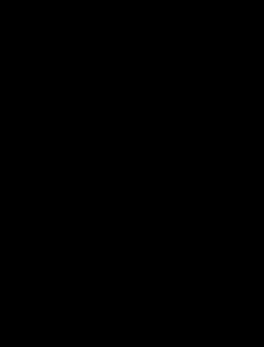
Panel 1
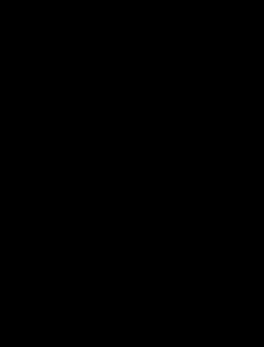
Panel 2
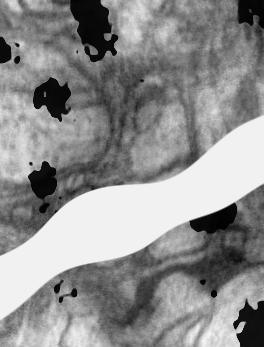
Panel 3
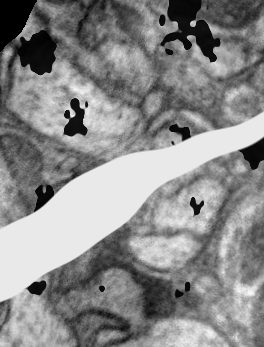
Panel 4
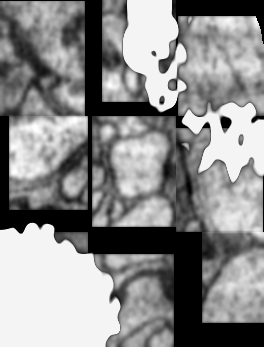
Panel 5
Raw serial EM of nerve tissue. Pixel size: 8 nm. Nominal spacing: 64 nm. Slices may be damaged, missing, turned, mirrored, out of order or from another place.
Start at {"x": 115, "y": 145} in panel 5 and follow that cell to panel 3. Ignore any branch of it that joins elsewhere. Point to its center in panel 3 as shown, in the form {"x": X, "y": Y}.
{"x": 167, "y": 141}

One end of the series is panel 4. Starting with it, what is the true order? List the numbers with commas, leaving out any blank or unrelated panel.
4, 3, 5

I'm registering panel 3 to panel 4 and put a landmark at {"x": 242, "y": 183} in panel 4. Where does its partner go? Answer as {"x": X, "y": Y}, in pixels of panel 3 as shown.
{"x": 197, "y": 91}

